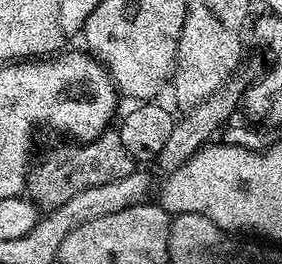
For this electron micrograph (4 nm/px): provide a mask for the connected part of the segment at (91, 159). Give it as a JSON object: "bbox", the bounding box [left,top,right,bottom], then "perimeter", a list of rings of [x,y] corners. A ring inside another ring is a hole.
{"bbox":[26,127,134,210],"perimeter":[[[108,127],[103,133],[88,141],[56,145],[40,162],[29,168],[26,178],[26,193],[41,210],[57,209],[66,199],[86,187],[113,181],[133,170],[134,158],[122,147],[120,134],[115,128]]]}

